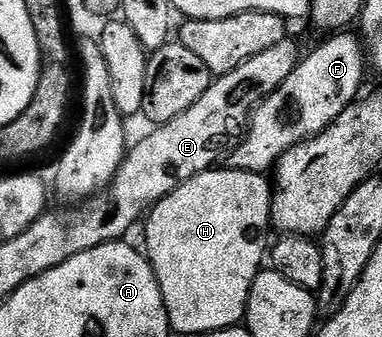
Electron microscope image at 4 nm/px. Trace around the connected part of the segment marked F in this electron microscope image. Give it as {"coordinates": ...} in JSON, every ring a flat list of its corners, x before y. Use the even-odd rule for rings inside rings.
{"coordinates":[[338,31,325,39,318,49,306,52,281,87,253,110,241,146,227,158,228,168,268,174,291,147,319,135,328,125,334,125,339,115,358,100,360,93,357,92,365,81,365,69,365,50,360,36,353,31]]}

